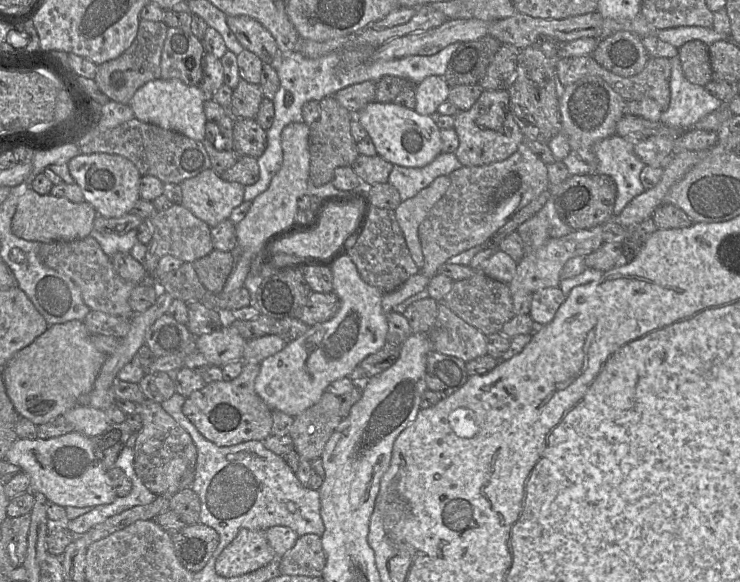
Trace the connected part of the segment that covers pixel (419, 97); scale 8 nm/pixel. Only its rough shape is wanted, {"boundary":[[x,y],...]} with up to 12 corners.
{"boundary":[[426,77],[416,86],[414,111],[434,116],[448,100],[443,77]]}

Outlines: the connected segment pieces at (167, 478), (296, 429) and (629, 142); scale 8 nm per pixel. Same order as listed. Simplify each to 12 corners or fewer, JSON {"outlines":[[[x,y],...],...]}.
{"outlines":[[[160,403],[139,405],[134,469],[157,496],[191,487],[197,448]],[[325,391],[294,417],[294,450],[321,458],[341,421],[340,398]],[[616,134],[597,142],[597,167],[572,151],[562,160],[571,176],[606,174],[617,186],[619,215],[646,190],[635,140]]]}

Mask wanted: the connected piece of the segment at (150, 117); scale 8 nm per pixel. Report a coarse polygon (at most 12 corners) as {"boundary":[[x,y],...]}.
{"boundary":[[156,79],[129,102],[135,118],[203,141],[207,95]]}

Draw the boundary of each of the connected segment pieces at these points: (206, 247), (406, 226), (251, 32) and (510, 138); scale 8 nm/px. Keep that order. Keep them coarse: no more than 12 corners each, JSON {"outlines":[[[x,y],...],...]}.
{"outlines":[[[181,204],[149,219],[149,280],[165,255],[193,263],[214,250],[211,227]],[[437,177],[395,209],[410,255],[421,269],[418,228],[450,186]],[[248,16],[227,24],[244,49],[265,64],[278,54],[273,35]],[[507,90],[454,117],[463,166],[501,162],[524,135]]]}

